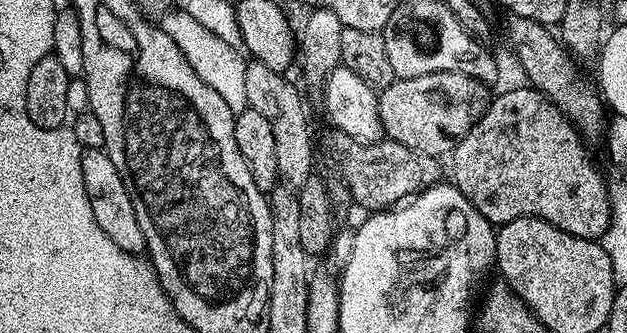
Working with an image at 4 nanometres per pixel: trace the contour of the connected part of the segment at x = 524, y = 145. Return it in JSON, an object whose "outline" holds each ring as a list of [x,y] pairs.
{"outline":[[[522,88],[507,89],[500,97],[490,98],[486,111],[471,128],[469,135],[455,143],[455,151],[449,157],[450,180],[492,226],[504,225],[518,217],[540,217],[569,235],[599,241],[611,221],[608,178],[603,177],[590,151],[583,146],[584,134],[575,122],[539,90]]]}

